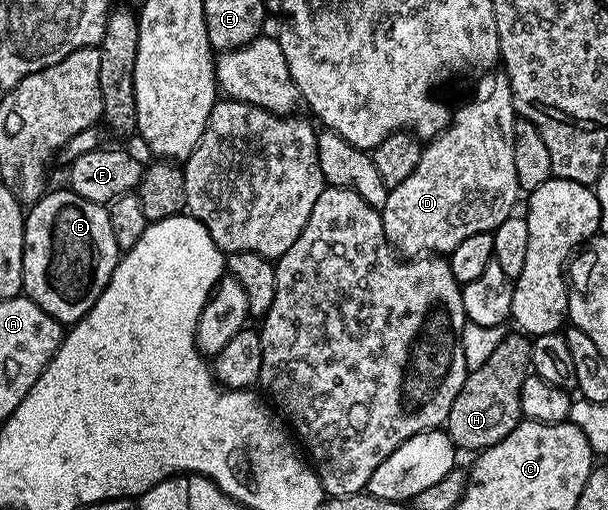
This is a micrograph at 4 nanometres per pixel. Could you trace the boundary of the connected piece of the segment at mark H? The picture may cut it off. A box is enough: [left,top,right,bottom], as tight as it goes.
[446,333,532,452]

